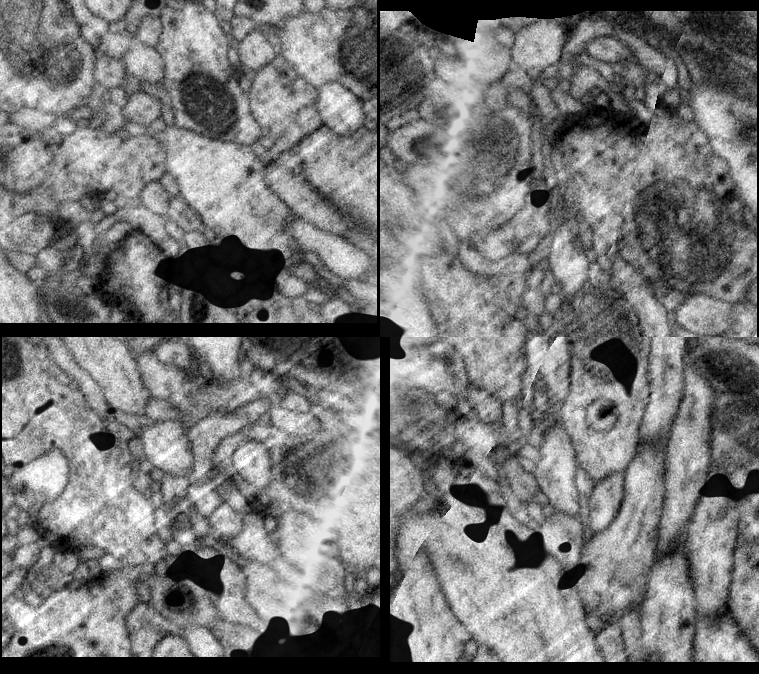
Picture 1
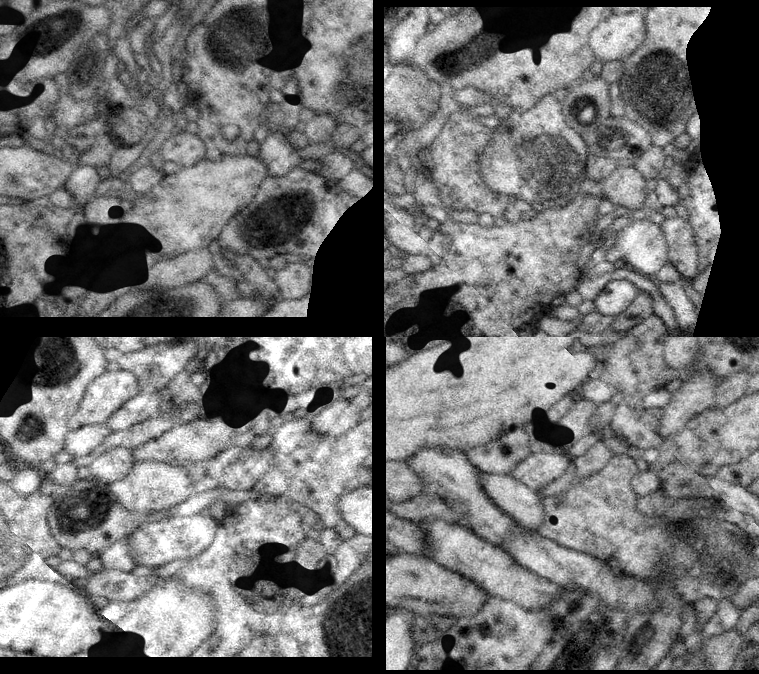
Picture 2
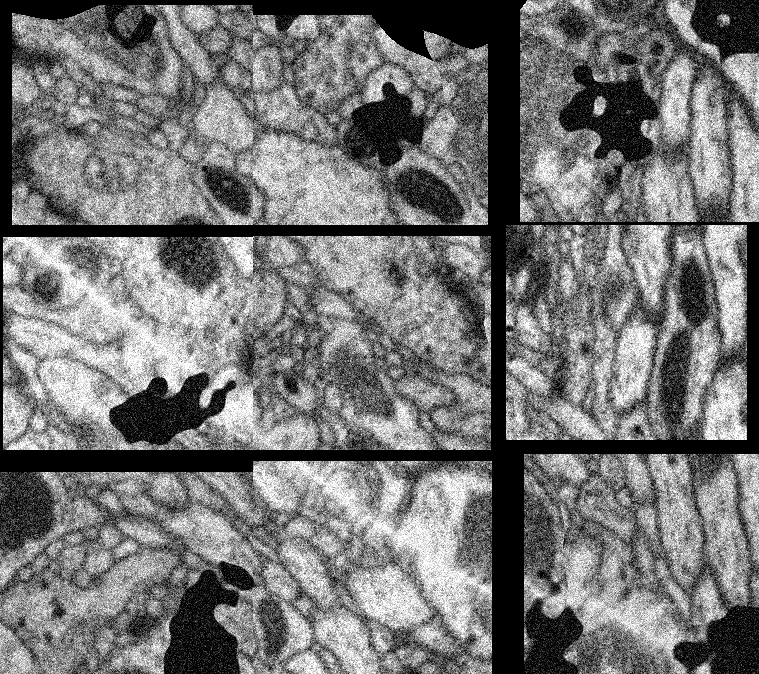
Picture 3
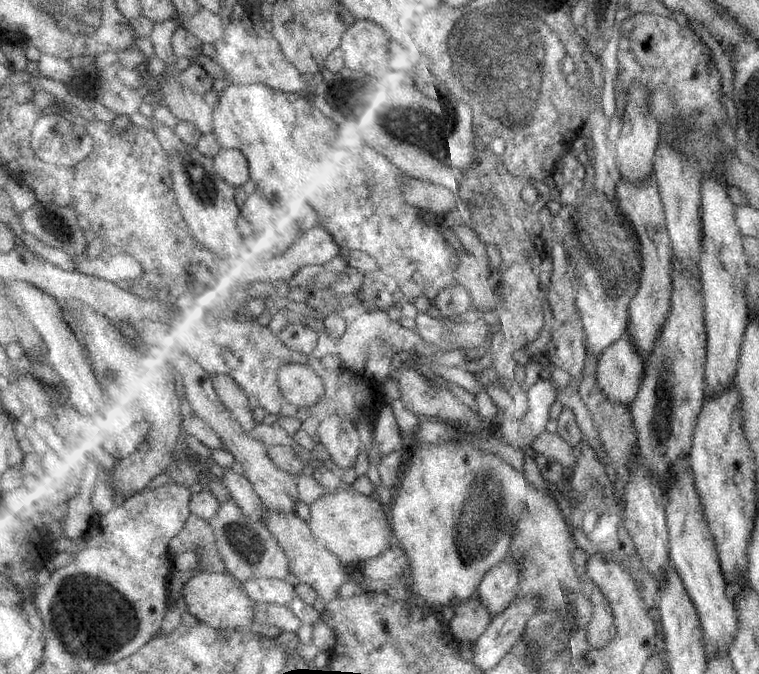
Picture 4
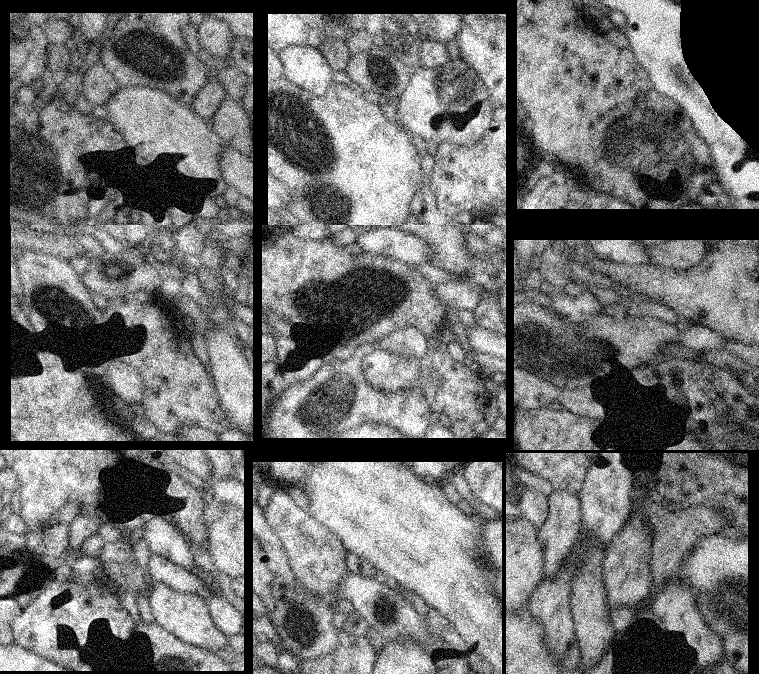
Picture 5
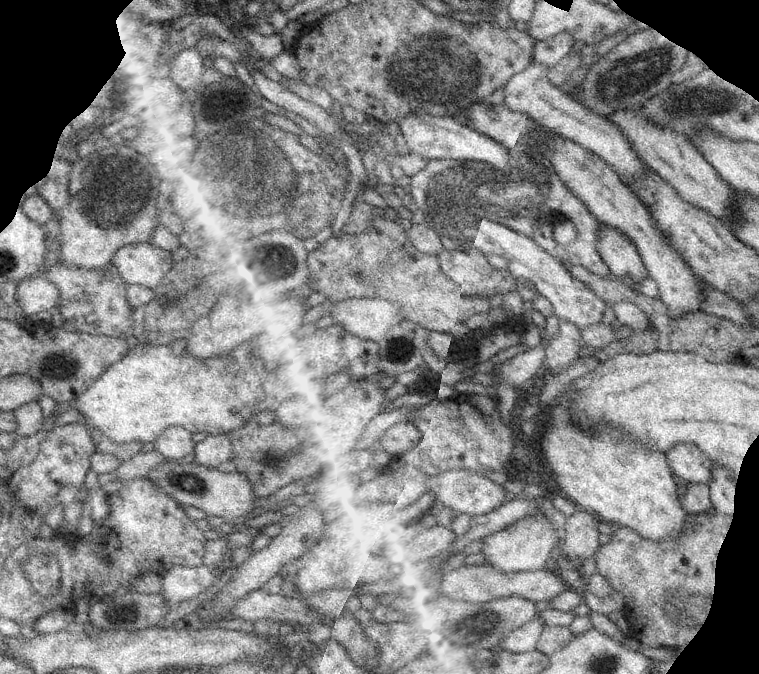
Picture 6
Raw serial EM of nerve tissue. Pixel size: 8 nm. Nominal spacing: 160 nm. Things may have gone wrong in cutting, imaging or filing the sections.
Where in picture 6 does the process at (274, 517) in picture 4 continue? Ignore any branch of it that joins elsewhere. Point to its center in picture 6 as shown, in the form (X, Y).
(476, 583)

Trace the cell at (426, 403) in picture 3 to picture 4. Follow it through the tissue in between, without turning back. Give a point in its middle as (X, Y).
(445, 336)

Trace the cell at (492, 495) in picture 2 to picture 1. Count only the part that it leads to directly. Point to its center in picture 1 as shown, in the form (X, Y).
(607, 495)

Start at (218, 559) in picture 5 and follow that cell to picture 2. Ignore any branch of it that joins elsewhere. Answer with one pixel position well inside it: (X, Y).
(148, 487)

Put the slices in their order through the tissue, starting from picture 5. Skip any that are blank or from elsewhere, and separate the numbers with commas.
5, 2, 1, 6, 4, 3

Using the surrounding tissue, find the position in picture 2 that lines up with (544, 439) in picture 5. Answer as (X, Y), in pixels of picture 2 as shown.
(601, 487)

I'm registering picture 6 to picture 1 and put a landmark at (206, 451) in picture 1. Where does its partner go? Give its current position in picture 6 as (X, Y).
(336, 577)

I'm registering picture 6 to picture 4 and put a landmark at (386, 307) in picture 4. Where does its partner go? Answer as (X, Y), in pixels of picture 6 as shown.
(370, 408)

